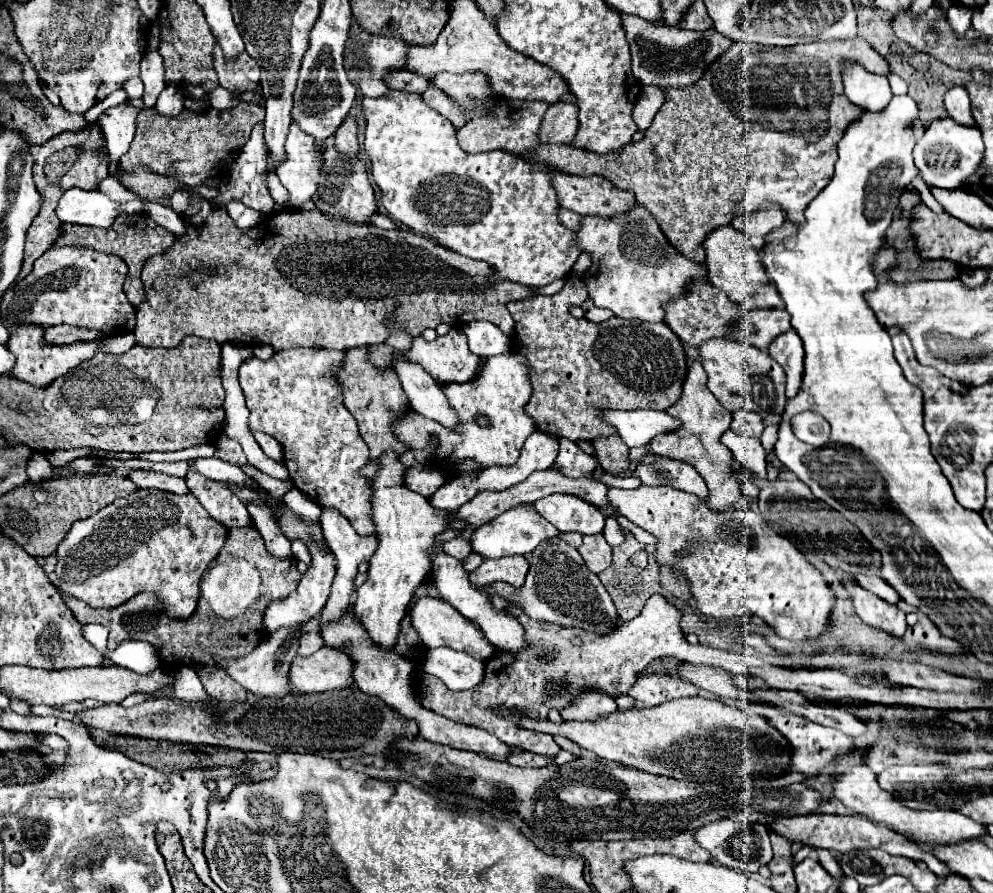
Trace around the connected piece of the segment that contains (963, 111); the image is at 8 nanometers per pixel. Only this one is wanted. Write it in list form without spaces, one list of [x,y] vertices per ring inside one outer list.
[[[954,86],[944,96],[944,106],[950,118],[954,118],[960,124],[974,126],[974,118],[970,114],[970,98],[964,86]]]

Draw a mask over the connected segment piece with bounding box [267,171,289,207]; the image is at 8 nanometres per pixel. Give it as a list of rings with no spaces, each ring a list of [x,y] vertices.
[[[271,171],[268,174],[267,187],[270,191],[270,194],[275,204],[287,207],[288,198],[289,198],[288,192],[284,188],[284,186],[282,186],[278,176],[274,171]]]

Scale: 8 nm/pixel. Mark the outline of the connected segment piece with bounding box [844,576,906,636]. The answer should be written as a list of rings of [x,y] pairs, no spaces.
[[[846,576],[844,586],[850,590],[853,606],[858,616],[868,626],[880,628],[896,636],[902,636],[906,632],[906,614],[898,606],[888,604],[870,592],[864,592],[858,584],[854,584],[852,576]]]

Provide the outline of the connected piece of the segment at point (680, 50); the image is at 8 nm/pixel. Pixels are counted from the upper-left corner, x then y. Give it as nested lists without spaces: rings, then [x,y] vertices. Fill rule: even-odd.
[[[620,16],[632,52],[632,74],[642,84],[652,84],[658,88],[690,88],[704,76],[704,70],[710,66],[700,64],[700,60],[714,62],[732,46],[732,40],[718,34],[714,28],[704,32],[692,32],[666,24],[650,24],[646,20],[640,20],[638,16]]]

